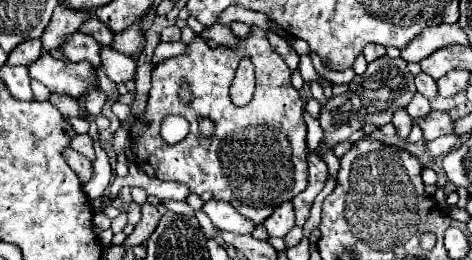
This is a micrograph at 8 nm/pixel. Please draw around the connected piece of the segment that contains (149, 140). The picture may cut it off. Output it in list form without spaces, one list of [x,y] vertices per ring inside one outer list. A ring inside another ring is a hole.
[[[250,28],[252,34],[246,40],[240,40],[240,48],[210,48],[202,38],[196,38],[188,46],[188,54],[166,58],[152,70],[152,86],[150,96],[146,102],[146,110],[142,116],[138,116],[132,124],[132,140],[134,140],[134,160],[142,172],[146,172],[150,178],[158,180],[172,180],[186,184],[190,192],[202,194],[212,192],[214,200],[224,200],[232,204],[244,218],[252,220],[254,224],[262,224],[276,206],[280,206],[286,200],[292,200],[296,194],[300,194],[308,182],[308,168],[306,158],[310,154],[306,146],[306,122],[304,122],[304,102],[300,98],[300,92],[290,84],[292,70],[286,66],[286,62],[270,48],[266,40],[266,32],[260,28]],[[244,56],[252,58],[254,70],[256,70],[256,90],[250,104],[238,108],[232,104],[228,88],[234,80],[238,62]],[[186,80],[192,86],[192,102],[184,106],[178,98],[178,84]],[[168,114],[184,116],[190,122],[190,132],[184,140],[178,144],[166,144],[160,136],[160,124]],[[198,118],[212,118],[216,122],[216,132],[212,138],[204,138],[198,132]]]

